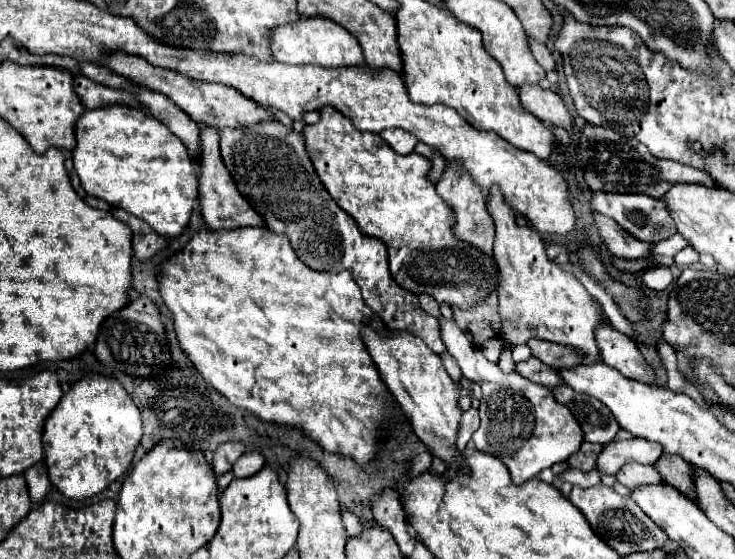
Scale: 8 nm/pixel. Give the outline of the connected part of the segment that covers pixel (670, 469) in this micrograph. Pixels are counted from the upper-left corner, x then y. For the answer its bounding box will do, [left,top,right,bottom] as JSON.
[655,454,695,500]

